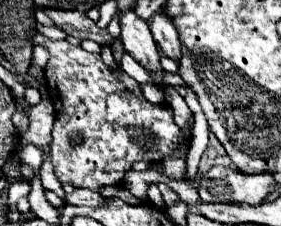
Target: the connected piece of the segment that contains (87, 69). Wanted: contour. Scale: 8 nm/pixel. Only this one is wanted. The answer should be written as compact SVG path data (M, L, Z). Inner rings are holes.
M41 33L33 37L33 45L47 47L51 55L45 69L49 97L57 111L51 159L61 183L91 191L119 185L133 163L141 159L157 161L181 145L183 133L173 121L173 109L149 103L139 83L123 71L115 75L115 71L103 63L101 55L87 53L69 41L51 41ZM77 133L83 135L81 145L71 143L71 135Z

